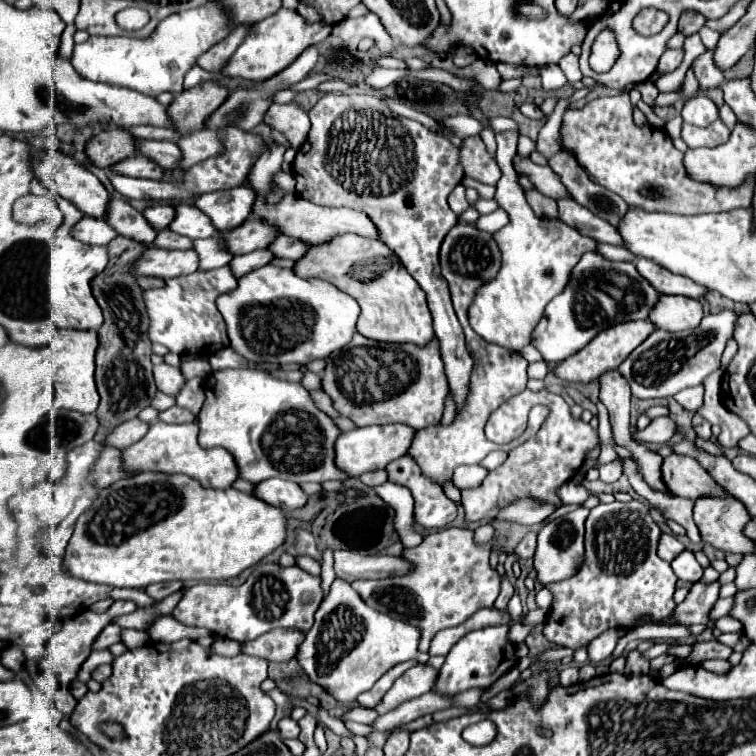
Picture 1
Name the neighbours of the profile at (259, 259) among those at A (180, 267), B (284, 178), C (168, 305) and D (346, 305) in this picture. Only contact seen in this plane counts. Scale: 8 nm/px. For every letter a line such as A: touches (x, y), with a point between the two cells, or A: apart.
A: apart
B: apart
C: touches (232, 272)
D: touches (253, 271)

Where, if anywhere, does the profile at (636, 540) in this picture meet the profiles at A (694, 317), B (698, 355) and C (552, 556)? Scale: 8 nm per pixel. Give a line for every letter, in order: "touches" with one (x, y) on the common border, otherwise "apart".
A: apart
B: apart
C: touches (583, 555)

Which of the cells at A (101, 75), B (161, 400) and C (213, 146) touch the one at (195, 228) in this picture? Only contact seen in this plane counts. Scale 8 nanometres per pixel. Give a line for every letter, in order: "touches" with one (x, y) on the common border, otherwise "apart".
A: apart
B: apart
C: apart

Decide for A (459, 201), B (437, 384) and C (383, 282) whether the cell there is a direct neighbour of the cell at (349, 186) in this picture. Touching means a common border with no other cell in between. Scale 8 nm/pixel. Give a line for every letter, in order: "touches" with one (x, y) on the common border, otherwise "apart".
A: touches (448, 202)
B: touches (443, 362)
C: touches (414, 279)

